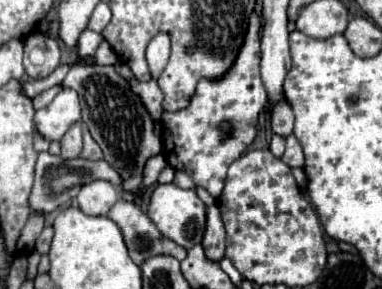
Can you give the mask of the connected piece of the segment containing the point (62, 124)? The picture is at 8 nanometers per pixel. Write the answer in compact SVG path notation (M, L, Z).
M63 88L49 106L35 112L33 124L45 140L53 142L53 140L61 140L67 128L79 120L81 120L79 96L71 88Z

